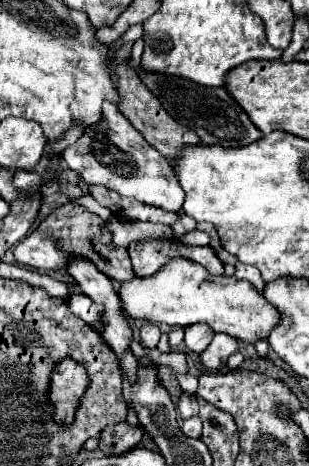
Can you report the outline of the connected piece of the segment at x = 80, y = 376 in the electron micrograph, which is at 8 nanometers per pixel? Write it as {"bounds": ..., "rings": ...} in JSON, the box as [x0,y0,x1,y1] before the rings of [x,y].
{"bounds":[49,357,89,425],"rings":[[[65,357],[57,361],[51,371],[51,387],[49,399],[53,403],[53,421],[59,425],[71,425],[75,419],[75,411],[79,401],[89,385],[89,375],[83,365]]]}

